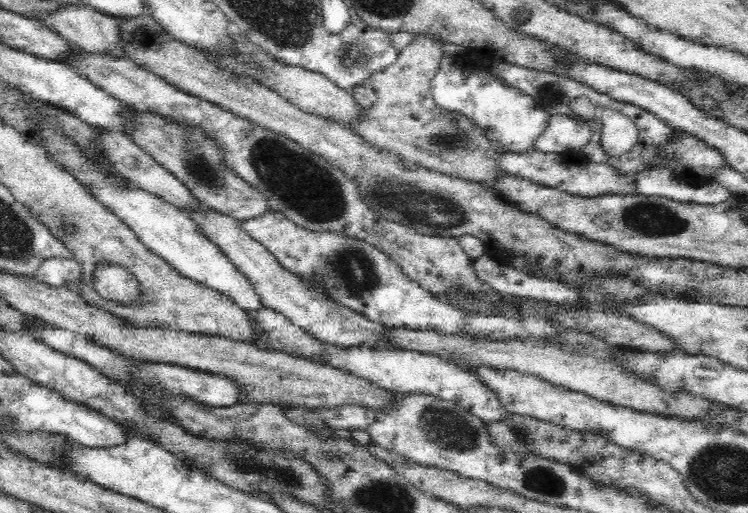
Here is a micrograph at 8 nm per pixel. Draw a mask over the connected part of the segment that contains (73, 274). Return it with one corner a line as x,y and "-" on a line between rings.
47,259
32,276
33,280
47,286
66,287
69,281
75,281
80,286
81,276
78,265
72,259

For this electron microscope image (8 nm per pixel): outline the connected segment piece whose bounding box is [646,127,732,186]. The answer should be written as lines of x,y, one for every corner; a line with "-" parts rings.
672,129
672,136
656,150
655,158
646,169
668,169
679,177
688,180
688,183
702,186
708,183
718,183
715,180
716,170
729,169
732,166
720,150
705,144
699,138
684,134
681,130

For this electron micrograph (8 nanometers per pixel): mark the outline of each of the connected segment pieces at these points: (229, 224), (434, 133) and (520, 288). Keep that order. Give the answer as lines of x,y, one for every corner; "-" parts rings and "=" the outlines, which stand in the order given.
201,205
200,210
194,208
194,210
184,210
183,212
196,225
200,226
204,236
211,240
231,260
237,270
255,286
256,296
260,298
264,308
281,313
292,324
304,329
310,337
322,342
329,342
329,344
340,348
363,345
372,349
399,350
394,345
389,348
389,346
383,346
383,342
379,342
380,336
384,334
384,324
371,322
357,312
329,300
320,292
316,292
316,289
310,289
304,281
301,281
301,278
285,270
276,261
276,258
272,257
272,254
268,253
264,246
261,246
260,242
248,237
248,234
239,225
238,220
=
418,34
388,68
350,88
347,92
360,106
360,117
348,122
348,129
374,149
396,155
406,169
438,171
492,188
506,174
499,168
499,160
508,152
501,144
488,140
468,117
441,109
435,103
430,82
444,58
441,42
447,44
436,34
=
484,253
473,260
477,277
500,296
520,296
548,303
572,303
578,300
578,293
556,281
526,277
515,269
504,266
496,256

